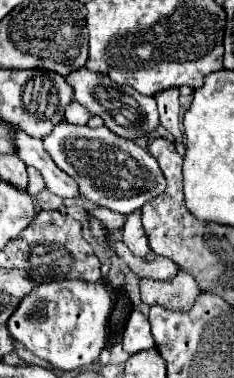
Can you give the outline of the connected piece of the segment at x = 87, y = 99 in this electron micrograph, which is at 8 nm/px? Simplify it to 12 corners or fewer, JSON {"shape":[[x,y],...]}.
{"shape":[[82,68],[74,100],[126,140],[160,124],[154,96]]}

